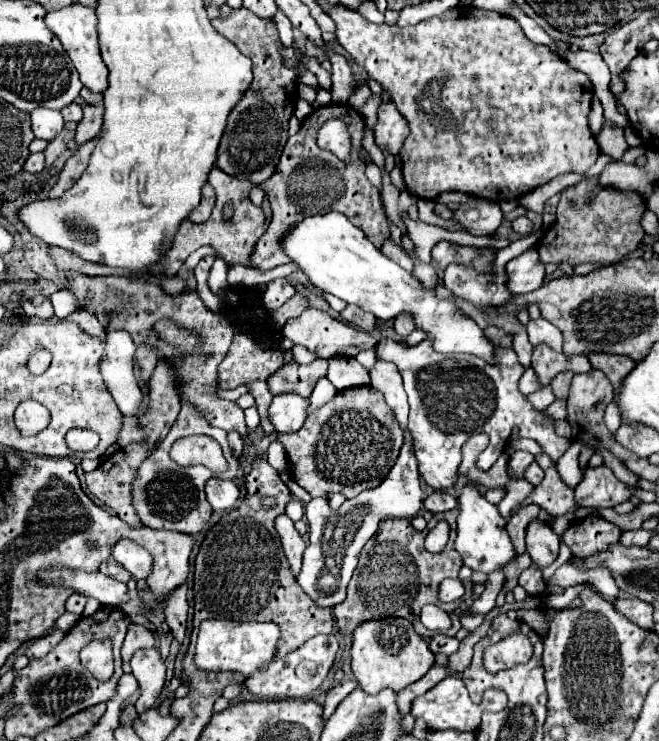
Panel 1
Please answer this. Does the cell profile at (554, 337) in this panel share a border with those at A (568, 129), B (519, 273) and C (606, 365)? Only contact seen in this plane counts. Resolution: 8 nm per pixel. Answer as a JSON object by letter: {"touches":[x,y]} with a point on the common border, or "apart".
{"A":"apart","B":"apart","C":"apart"}

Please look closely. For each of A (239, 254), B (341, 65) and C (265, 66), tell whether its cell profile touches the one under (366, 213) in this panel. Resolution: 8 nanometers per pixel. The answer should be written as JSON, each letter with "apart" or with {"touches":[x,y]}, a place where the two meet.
{"A":{"touches":[254,247]},"B":{"touches":[338,103]},"C":{"touches":[277,162]}}

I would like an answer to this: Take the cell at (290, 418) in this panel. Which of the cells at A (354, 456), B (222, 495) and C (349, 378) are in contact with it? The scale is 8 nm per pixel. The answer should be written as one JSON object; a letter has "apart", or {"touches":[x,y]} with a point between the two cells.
{"A":{"touches":[294,431]},"B":"apart","C":"apart"}

